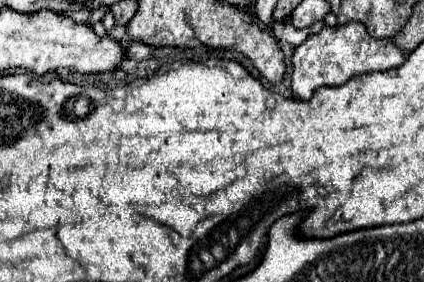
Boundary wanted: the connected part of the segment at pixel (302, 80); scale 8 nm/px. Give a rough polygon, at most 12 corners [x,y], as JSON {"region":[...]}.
{"region":[[354,21],[294,49],[292,89],[400,67],[406,53]]}

